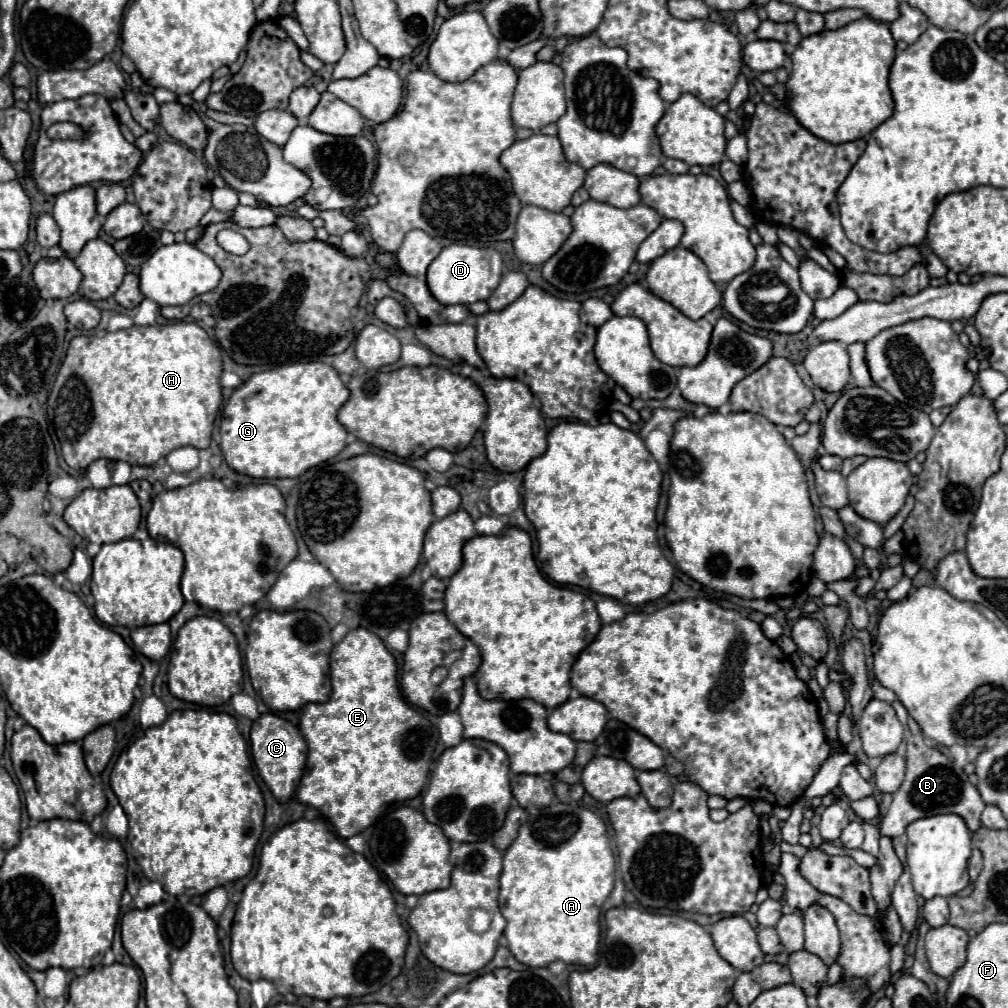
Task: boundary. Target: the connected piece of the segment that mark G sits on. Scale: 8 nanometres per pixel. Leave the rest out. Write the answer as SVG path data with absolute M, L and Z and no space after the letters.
M314 361L314 363L286 363L271 369L254 373L244 381L228 399L222 409L220 421L220 449L228 467L238 473L256 479L276 479L276 477L300 477L310 467L316 467L332 457L336 457L346 447L348 431L338 423L336 413L348 401L350 391L340 381L334 367Z

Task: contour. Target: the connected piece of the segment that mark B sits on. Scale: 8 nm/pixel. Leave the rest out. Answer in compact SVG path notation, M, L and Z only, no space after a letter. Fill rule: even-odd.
M912 717L902 719L902 725L904 725L904 739L908 743L906 779L904 779L902 787L894 793L894 801L882 819L880 833L888 835L888 837L900 837L912 821L940 815L940 813L960 815L964 819L964 823L968 825L970 833L978 833L978 829L982 825L980 815L986 807L978 789L968 781L968 775L962 769L954 767L954 763L948 757L944 757L938 749L924 745L924 735Z

